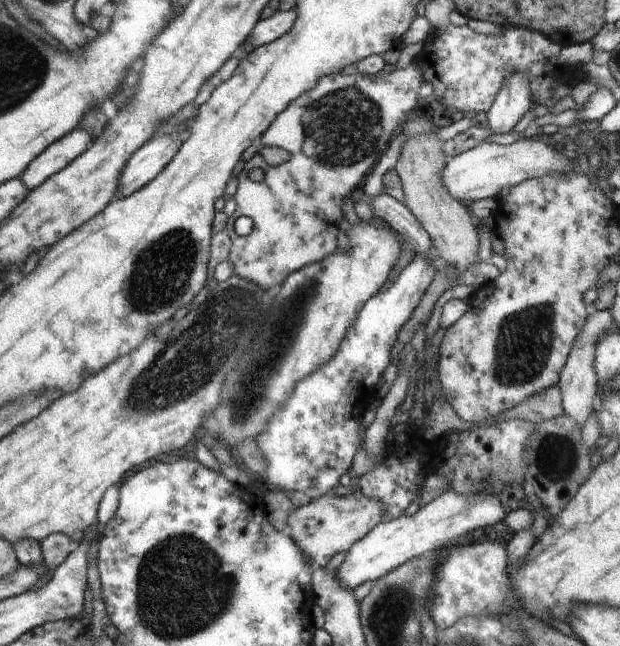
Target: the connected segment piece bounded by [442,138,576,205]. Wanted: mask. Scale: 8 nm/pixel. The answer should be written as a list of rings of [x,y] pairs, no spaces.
[[[517,138],[509,145],[482,141],[466,152],[454,156],[442,170],[442,184],[452,198],[467,205],[496,198],[504,188],[518,186],[520,182],[536,176],[544,176],[548,172],[568,172],[576,170],[574,162],[562,155],[560,147],[544,144],[538,138]]]

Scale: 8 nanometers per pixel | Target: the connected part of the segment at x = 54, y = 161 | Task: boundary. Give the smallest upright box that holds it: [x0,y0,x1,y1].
[20,128,92,191]

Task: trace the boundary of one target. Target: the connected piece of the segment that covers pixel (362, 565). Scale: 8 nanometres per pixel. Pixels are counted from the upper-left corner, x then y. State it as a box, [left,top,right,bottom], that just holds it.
[336,490,506,591]

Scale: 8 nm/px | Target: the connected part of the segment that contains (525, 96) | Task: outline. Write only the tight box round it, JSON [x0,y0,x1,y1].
[483,72,533,135]

